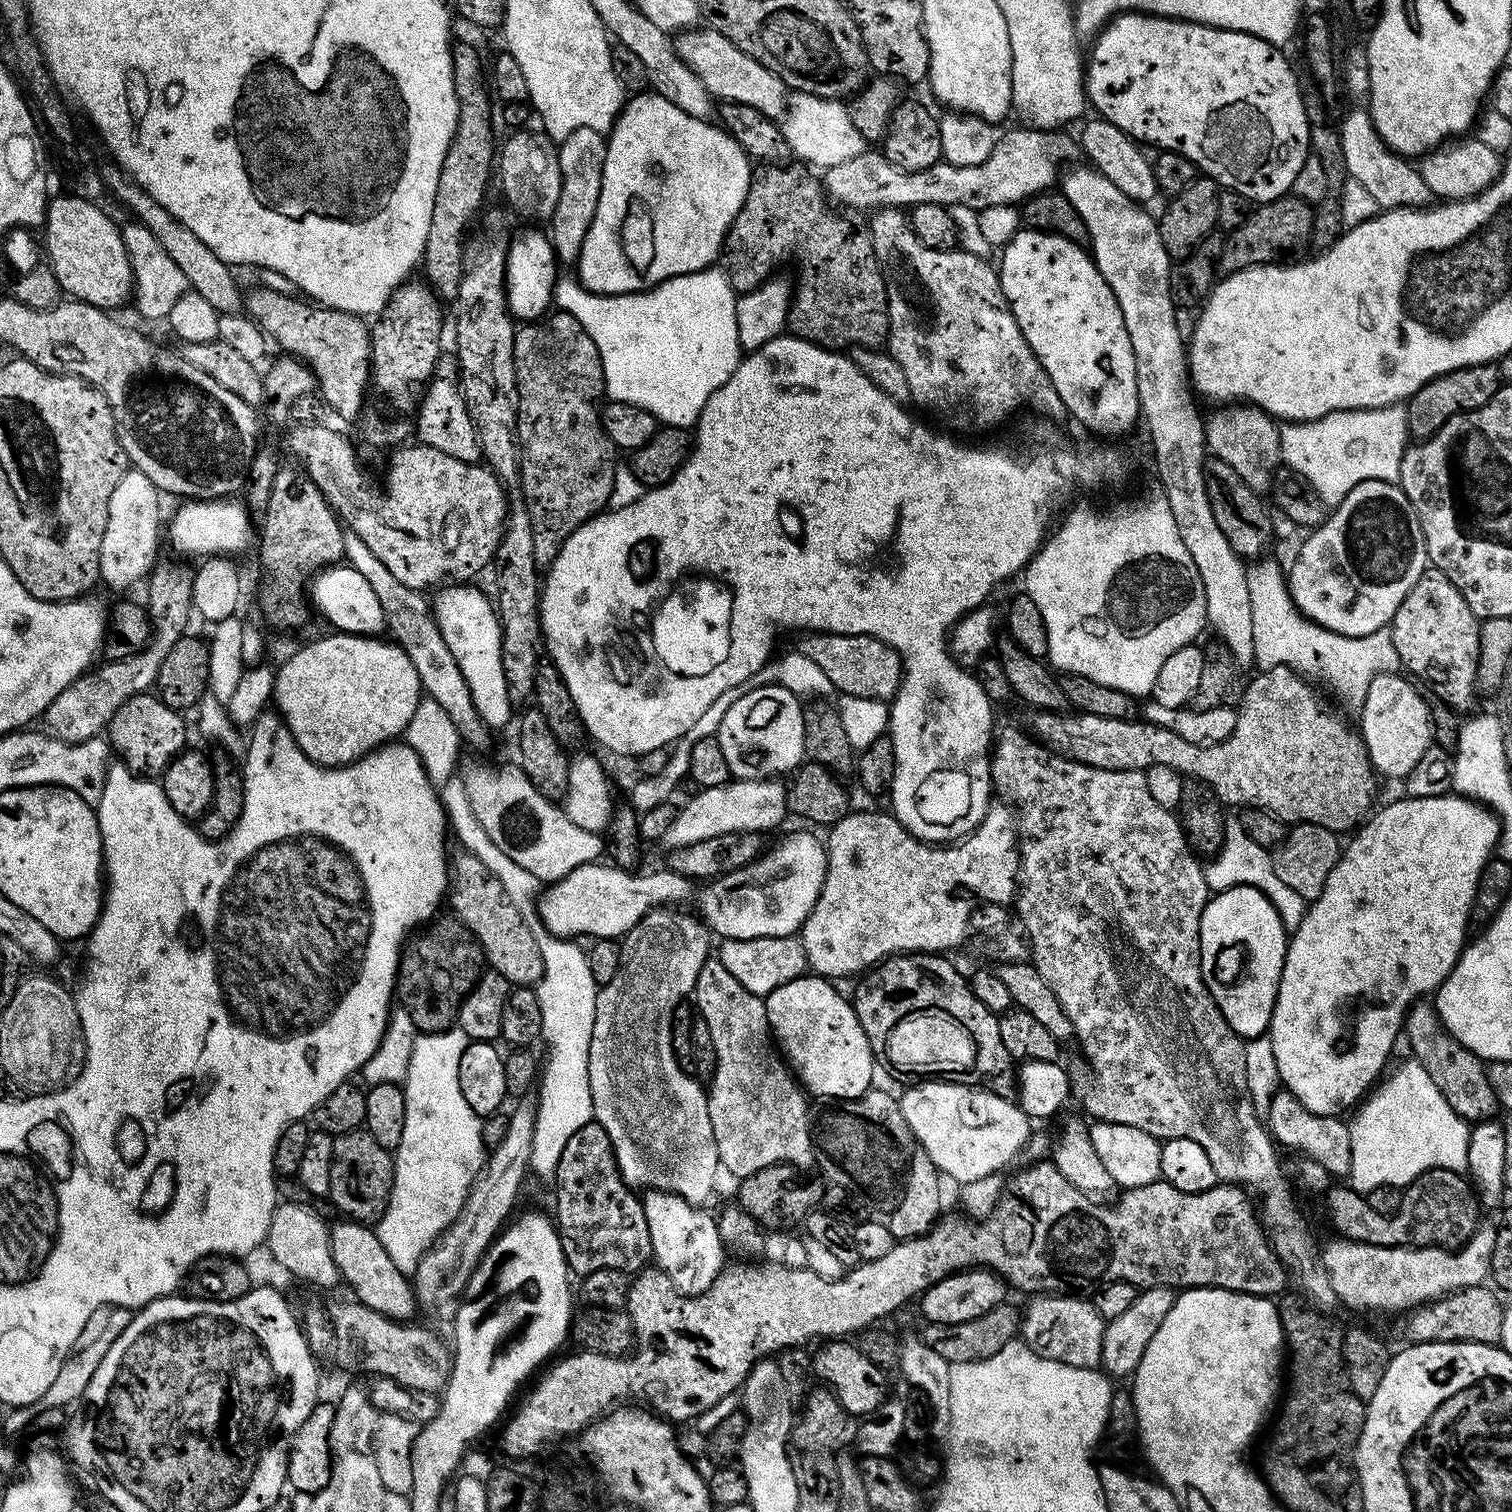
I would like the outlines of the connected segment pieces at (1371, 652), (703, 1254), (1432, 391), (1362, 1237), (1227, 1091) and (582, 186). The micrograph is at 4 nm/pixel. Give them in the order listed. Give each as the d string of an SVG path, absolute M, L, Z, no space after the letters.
M1256 562L1248 568L1248 585L1250 586L1250 602L1254 614L1254 634L1256 635L1255 663L1261 669L1274 666L1286 666L1300 673L1309 681L1321 680L1346 707L1359 710L1364 704L1366 690L1374 677L1384 672L1395 673L1401 667L1398 650L1394 650L1392 633L1381 630L1369 636L1343 636L1337 632L1326 630L1321 624L1315 624L1308 619L1292 601L1292 594L1288 591L1288 581L1285 569L1276 564L1260 564Z
M663 1190L647 1191L641 1204L650 1231L655 1265L670 1277L672 1284L684 1296L700 1296L726 1264L726 1247L719 1235L715 1215L706 1212L705 1207Z
M1490 363L1459 368L1426 382L1426 386L1418 389L1406 404L1409 433L1417 441L1426 440L1459 412L1469 412L1486 406L1486 402L1490 402L1490 398L1494 398L1494 394L1500 389L1501 380L1497 365Z
M1437 1166L1423 1172L1403 1189L1398 1210L1391 1214L1374 1210L1351 1186L1327 1189L1332 1224L1345 1240L1383 1248L1446 1248L1455 1250L1467 1242L1481 1223L1482 1205L1473 1185L1452 1168Z
M1016 728L1006 729L1001 736L999 733L994 744L994 751L990 756L992 783L997 793L1005 792L1009 796L1007 799L1011 801L1018 813L1020 871L1018 873L1018 895L1014 900L1014 908L1028 931L1030 962L1036 967L1038 974L1042 978L1046 978L1046 986L1050 986L1050 990L1054 990L1054 994L1058 994L1058 1002L1062 1002L1062 1010L1066 1010L1066 1014L1070 1014L1075 1043L1080 1043L1080 1048L1084 1051L1089 1066L1092 1067L1092 1072L1084 1072L1077 1080L1075 1077L1071 1081L1071 1095L1077 1096L1084 1103L1084 1108L1093 1116L1091 1118L1093 1121L1134 1126L1146 1134L1155 1136L1161 1142L1174 1138L1190 1138L1194 1142L1198 1142L1198 1146L1202 1146L1202 1150L1206 1150L1206 1155L1214 1165L1217 1181L1243 1186L1248 1190L1257 1188L1264 1195L1262 1220L1270 1229L1270 1243L1276 1250L1276 1256L1291 1273L1291 1283L1292 1280L1296 1283L1297 1289L1295 1288L1295 1291L1301 1297L1311 1301L1317 1309L1332 1310L1328 1308L1337 1307L1338 1301L1334 1294L1334 1286L1330 1286L1330 1274L1324 1271L1321 1261L1318 1259L1317 1249L1315 1252L1312 1246L1312 1236L1308 1233L1307 1226L1304 1225L1304 1218L1292 1198L1291 1190L1284 1189L1284 1176L1280 1173L1280 1160L1276 1157L1277 1145L1267 1127L1262 1123L1261 1117L1260 1120L1256 1117L1257 1105L1253 1104L1251 1096L1248 1095L1245 1037L1235 1032L1230 1026L1230 1022L1226 1022L1226 1018L1222 1018L1222 1010L1218 1010L1210 990L1206 990L1204 979L1202 979L1200 923L1202 922L1202 910L1210 899L1210 889L1204 877L1201 861L1195 860L1197 857L1189 845L1188 837L1184 834L1177 813L1158 806L1158 802L1154 802L1154 797L1146 787L1143 771L1102 770L1094 766L1086 766L1077 760L1061 758L1046 750L1043 743L1025 736Z
M589 128L574 130L565 140L558 144L561 162L562 190L558 206L554 208L550 219L550 237L553 250L561 261L579 261L580 251L584 245L586 234L594 222L594 214L598 210L598 198L602 194L602 170L608 142L605 133Z

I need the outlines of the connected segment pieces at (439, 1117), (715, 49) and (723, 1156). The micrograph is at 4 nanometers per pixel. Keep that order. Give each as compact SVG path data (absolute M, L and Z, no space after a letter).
M458 1026L445 1032L417 1035L413 1042L408 1076L402 1083L406 1098L406 1126L402 1126L402 1142L394 1150L396 1173L392 1179L392 1193L384 1217L374 1228L390 1262L394 1262L394 1266L405 1274L415 1273L416 1263L455 1222L468 1197L468 1189L475 1182L476 1175L484 1169L486 1147L482 1120L467 1105L459 1085L459 1059L469 1043L467 1034Z
M711 26L699 30L677 31L674 36L676 53L694 74L706 86L706 90L717 101L738 102L742 106L754 106L764 116L783 117L786 111L786 89L784 83L777 78L762 62L754 62L750 54L738 50L730 38L723 36Z
M709 958L703 964L692 996L698 1006L697 1013L706 1019L716 1056L707 1094L710 1124L721 1167L736 1176L735 1179L741 1180L774 1164L786 1163L801 1170L807 1170L812 1164L814 1166L816 1152L811 1138L812 1120L810 1112L808 1116L807 1095L775 1050L767 1022L765 999L746 990L718 958Z

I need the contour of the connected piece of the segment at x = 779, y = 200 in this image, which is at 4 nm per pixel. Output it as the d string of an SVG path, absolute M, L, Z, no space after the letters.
M768 162L753 171L748 193L742 202L742 210L738 210L734 222L724 236L722 271L737 293L749 292L769 279L775 273L772 271L783 260L796 260L800 267L800 277L795 277L794 280L787 331L799 340L808 340L821 348L883 349L888 342L888 295L884 275L874 254L869 225L859 224L858 221L843 216L848 215L843 211L831 212L823 183L817 177L815 180L807 171L811 172L796 162L787 166L780 162Z

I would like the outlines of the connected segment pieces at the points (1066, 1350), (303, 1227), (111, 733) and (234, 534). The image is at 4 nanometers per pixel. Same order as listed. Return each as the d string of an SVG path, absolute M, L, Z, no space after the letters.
M1040 1294L1028 1304L1028 1309L1023 1309L1019 1335L1028 1347L1036 1351L1036 1355L1047 1360L1057 1360L1075 1368L1096 1370L1101 1367L1100 1355L1102 1354L1102 1338L1106 1321L1097 1310L1091 1299L1081 1298L1076 1294Z
M277 1203L266 1241L266 1249L289 1272L300 1280L310 1280L320 1288L341 1283L340 1271L334 1262L329 1225L312 1208L304 1204Z
M145 694L127 700L114 714L106 729L111 751L140 778L160 778L179 752L185 751L188 728L179 711L166 706L159 695Z
M236 498L222 500L189 499L172 516L172 525L167 525L166 540L172 543L176 552L184 556L192 556L197 552L200 558L209 554L233 554L244 552L248 543L254 540L254 524L249 519L248 509Z

